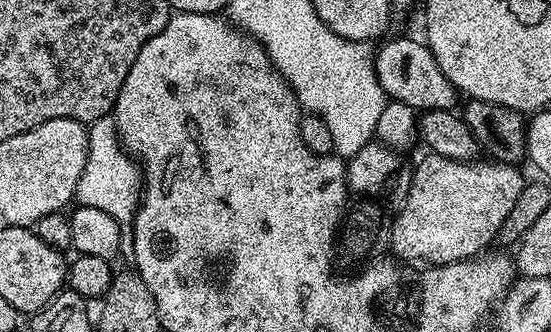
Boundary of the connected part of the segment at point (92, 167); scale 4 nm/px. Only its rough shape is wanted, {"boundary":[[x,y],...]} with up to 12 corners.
{"boundary":[[113,117],[89,127],[77,205],[100,208],[134,244],[142,172]]}

